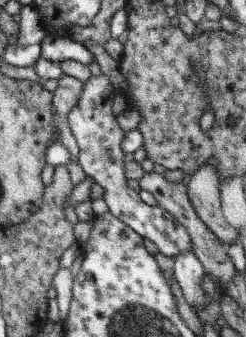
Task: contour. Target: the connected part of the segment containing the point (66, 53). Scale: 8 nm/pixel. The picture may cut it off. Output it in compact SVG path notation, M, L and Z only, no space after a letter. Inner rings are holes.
M51 33L42 43L42 55L56 62L74 59L86 64L97 58L84 44L76 42L72 38L62 38Z

